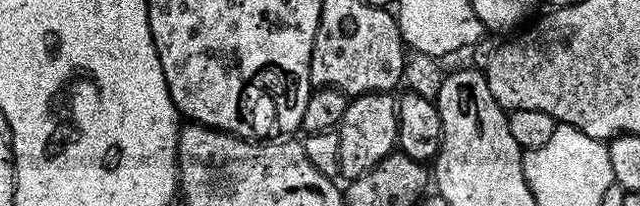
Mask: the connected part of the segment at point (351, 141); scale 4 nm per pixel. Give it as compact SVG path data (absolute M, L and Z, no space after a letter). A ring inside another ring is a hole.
M389 93L360 94L351 97L346 104L342 121L336 129L340 136L339 175L346 180L359 178L380 160L384 160L396 146L398 140L398 107Z

